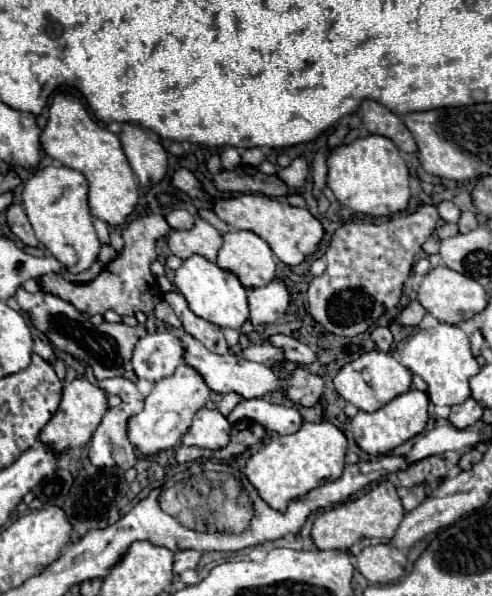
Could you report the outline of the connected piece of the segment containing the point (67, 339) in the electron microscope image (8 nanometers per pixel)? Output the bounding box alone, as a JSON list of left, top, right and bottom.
[16,288,136,380]

